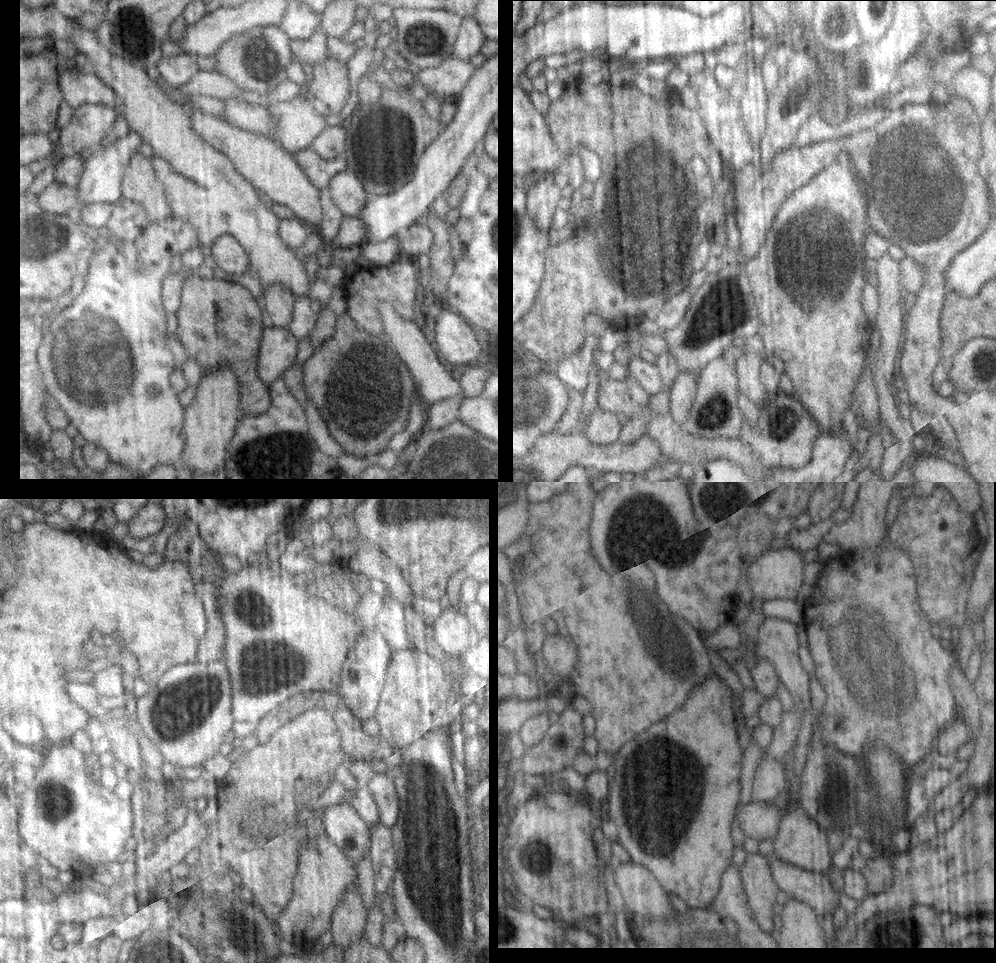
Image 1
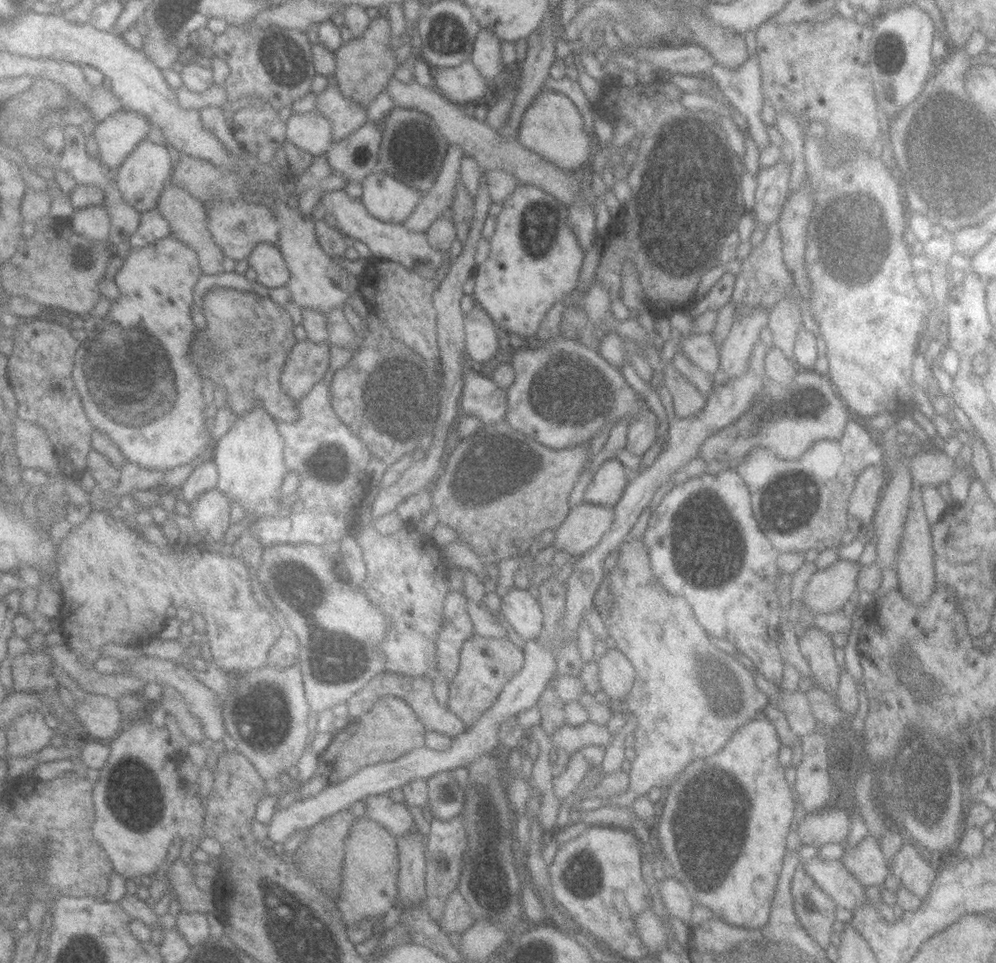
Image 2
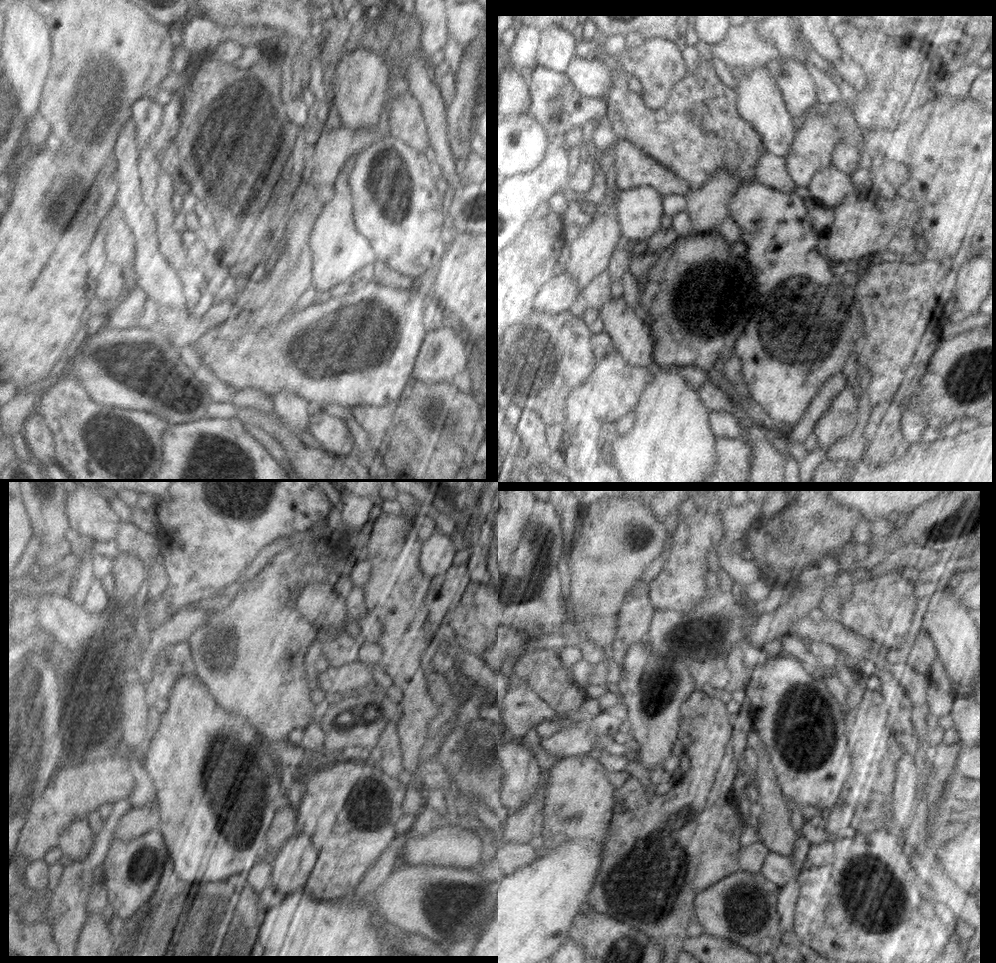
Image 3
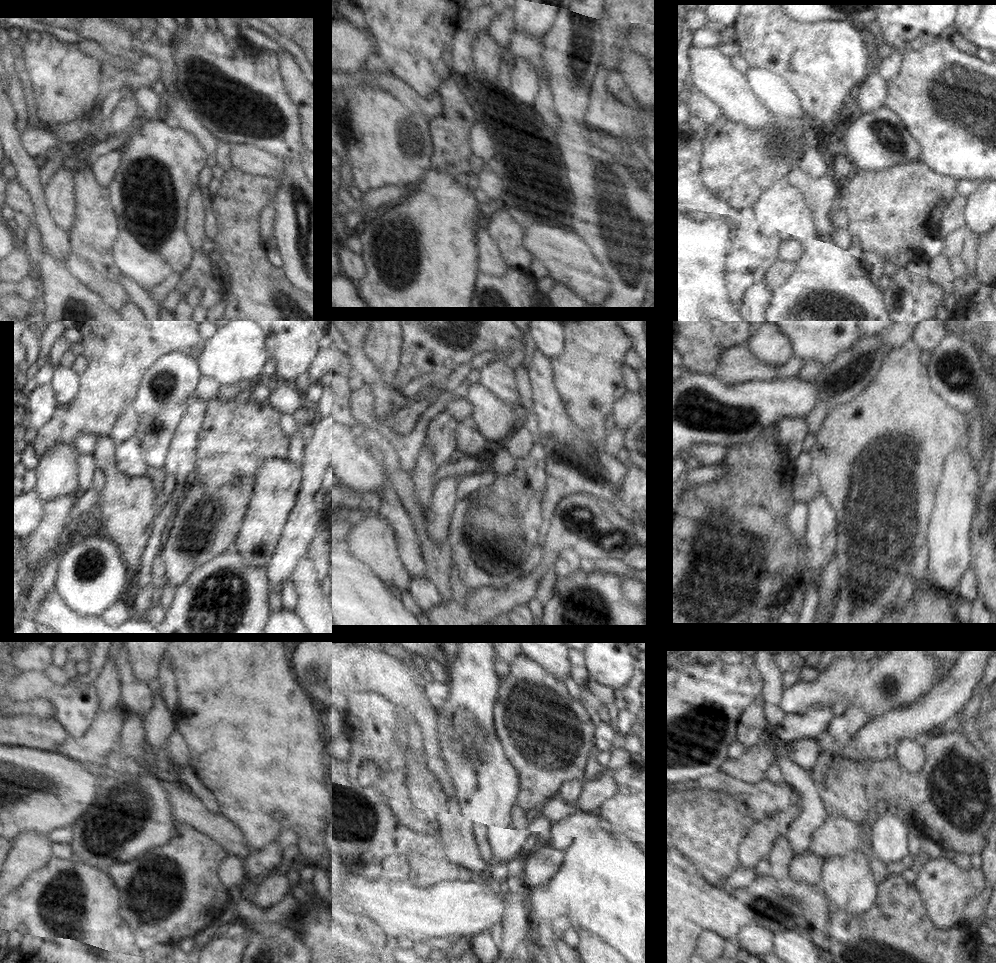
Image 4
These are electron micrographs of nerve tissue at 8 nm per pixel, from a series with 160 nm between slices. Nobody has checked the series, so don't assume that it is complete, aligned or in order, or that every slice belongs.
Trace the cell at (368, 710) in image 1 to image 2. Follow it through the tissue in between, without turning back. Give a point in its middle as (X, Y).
(458, 627)

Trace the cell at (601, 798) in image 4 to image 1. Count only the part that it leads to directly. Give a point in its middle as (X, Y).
(279, 348)

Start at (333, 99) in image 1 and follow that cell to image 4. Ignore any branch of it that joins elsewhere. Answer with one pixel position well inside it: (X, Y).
(128, 322)

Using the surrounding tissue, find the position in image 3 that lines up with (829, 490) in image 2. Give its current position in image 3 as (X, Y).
(74, 437)

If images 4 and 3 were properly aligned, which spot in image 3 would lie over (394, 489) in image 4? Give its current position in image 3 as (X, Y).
(564, 740)

